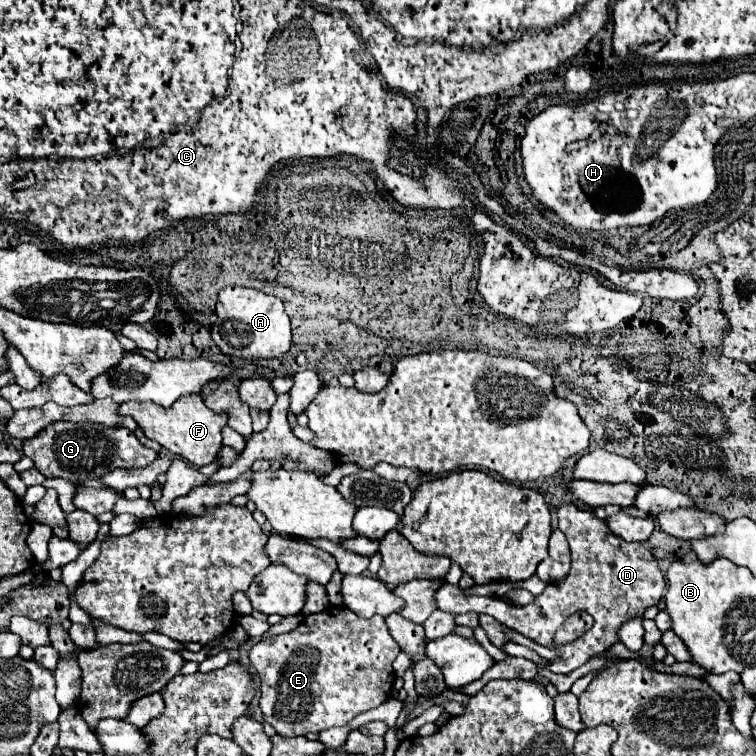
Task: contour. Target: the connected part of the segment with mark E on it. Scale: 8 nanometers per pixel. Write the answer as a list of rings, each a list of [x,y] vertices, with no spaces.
[[[335,606],[319,614],[305,616],[295,630],[263,638],[249,652],[253,670],[261,676],[259,704],[265,722],[269,722],[281,736],[303,736],[307,732],[319,734],[321,730],[347,724],[357,714],[377,708],[391,698],[391,688],[395,680],[393,660],[399,652],[401,648],[389,634],[389,628],[381,616],[359,618],[351,610]]]

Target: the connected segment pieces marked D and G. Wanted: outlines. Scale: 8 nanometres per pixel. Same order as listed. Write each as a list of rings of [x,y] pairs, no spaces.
[[[563,504],[557,514],[559,514],[559,530],[567,536],[571,546],[571,570],[563,580],[547,584],[547,588],[539,596],[535,596],[531,604],[515,606],[499,598],[469,596],[459,586],[447,582],[439,588],[435,600],[437,600],[437,608],[449,614],[463,614],[463,612],[489,614],[495,620],[499,620],[503,626],[547,648],[555,648],[551,646],[551,636],[555,634],[555,628],[559,628],[559,624],[563,624],[563,620],[569,614],[579,610],[589,612],[595,618],[593,628],[581,640],[559,646],[561,658],[549,662],[551,672],[569,674],[575,668],[583,666],[595,654],[601,654],[603,650],[619,642],[619,628],[627,620],[635,618],[637,614],[639,618],[643,618],[649,606],[659,604],[665,590],[665,576],[659,570],[655,556],[643,542],[631,544],[615,536],[607,528],[605,520],[599,520],[593,510],[581,510],[575,504]]]
[[[53,422],[23,444],[23,454],[29,456],[35,462],[35,466],[47,478],[63,478],[63,480],[69,480],[73,484],[79,484],[79,482],[91,480],[91,478],[99,478],[99,476],[103,476],[111,470],[117,470],[117,468],[143,468],[157,458],[157,452],[145,448],[135,438],[135,434],[131,430],[127,430],[123,426],[109,428],[109,426],[103,426],[103,424],[97,424],[97,422],[79,422],[79,424],[75,424],[75,422]]]

